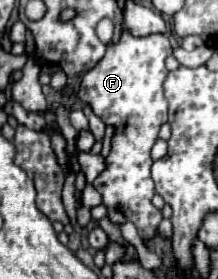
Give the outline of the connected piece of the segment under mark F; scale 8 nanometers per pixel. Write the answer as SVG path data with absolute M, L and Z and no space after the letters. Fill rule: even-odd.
M124 31L120 41L108 47L106 55L82 77L78 87L78 97L84 103L90 103L94 113L106 125L116 127L112 149L108 153L108 167L104 173L100 173L100 177L94 179L92 185L102 195L110 219L118 225L126 219L132 221L144 239L152 237L162 221L160 209L150 203L152 195L156 193L150 177L150 149L158 139L162 123L168 121L168 103L162 87L168 75L168 69L164 67L164 59L168 55L172 55L172 47L166 35L132 37L128 31ZM118 205L124 209L124 213L116 211Z

